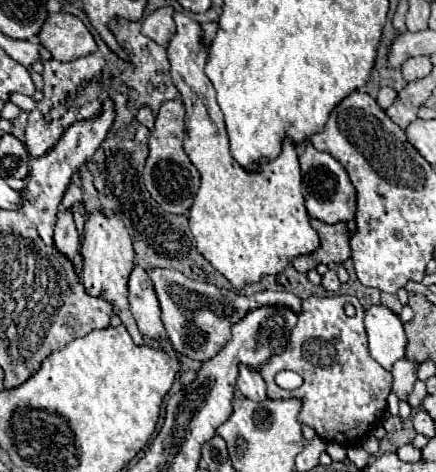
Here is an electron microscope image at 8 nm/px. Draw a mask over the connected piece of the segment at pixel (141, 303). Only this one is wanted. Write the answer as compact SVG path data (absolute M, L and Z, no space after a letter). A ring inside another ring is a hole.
M135 265L129 277L129 303L131 313L139 325L139 331L145 337L155 339L165 335L161 323L161 307L153 289L153 281L149 279L147 271L141 265Z

